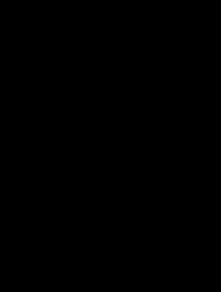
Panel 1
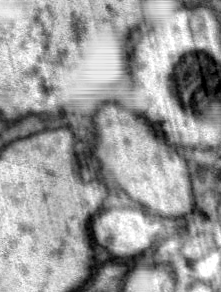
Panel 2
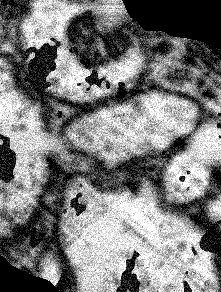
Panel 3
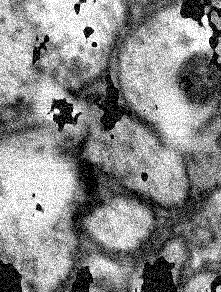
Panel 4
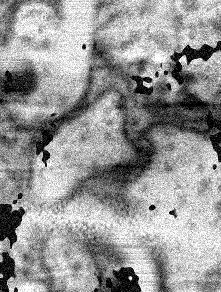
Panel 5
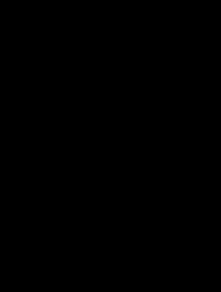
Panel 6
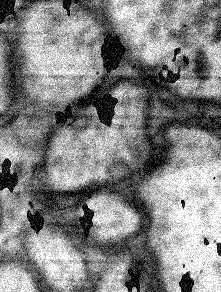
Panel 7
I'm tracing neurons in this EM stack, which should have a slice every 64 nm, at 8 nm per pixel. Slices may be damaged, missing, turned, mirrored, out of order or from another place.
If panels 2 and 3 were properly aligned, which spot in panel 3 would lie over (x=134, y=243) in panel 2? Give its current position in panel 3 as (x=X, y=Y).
(x=206, y=172)

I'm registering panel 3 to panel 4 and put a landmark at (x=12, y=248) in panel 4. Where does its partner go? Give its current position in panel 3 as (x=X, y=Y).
(x=157, y=280)

